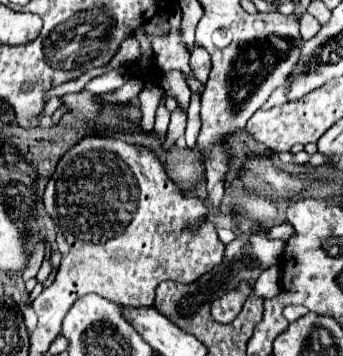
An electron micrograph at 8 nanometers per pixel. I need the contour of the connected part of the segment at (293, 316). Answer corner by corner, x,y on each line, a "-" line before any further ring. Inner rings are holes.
289,304
289,306
285,306
283,308
283,316
289,320
289,322
295,322
299,316
303,316
303,314
307,314
309,310
305,308
305,306
297,306
297,304

